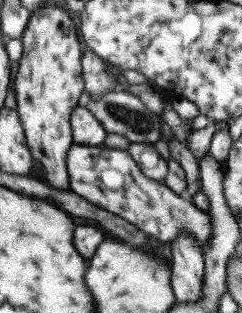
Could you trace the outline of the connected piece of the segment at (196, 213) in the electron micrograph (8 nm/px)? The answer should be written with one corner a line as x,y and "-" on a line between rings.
76,142
69,150
67,169
71,190
91,204
125,218
163,243
176,241
180,233
188,231
197,238
204,254
209,249
215,228
208,209
202,211
196,208
192,201
180,197
164,182
145,175
128,150
110,148
104,143
93,147

